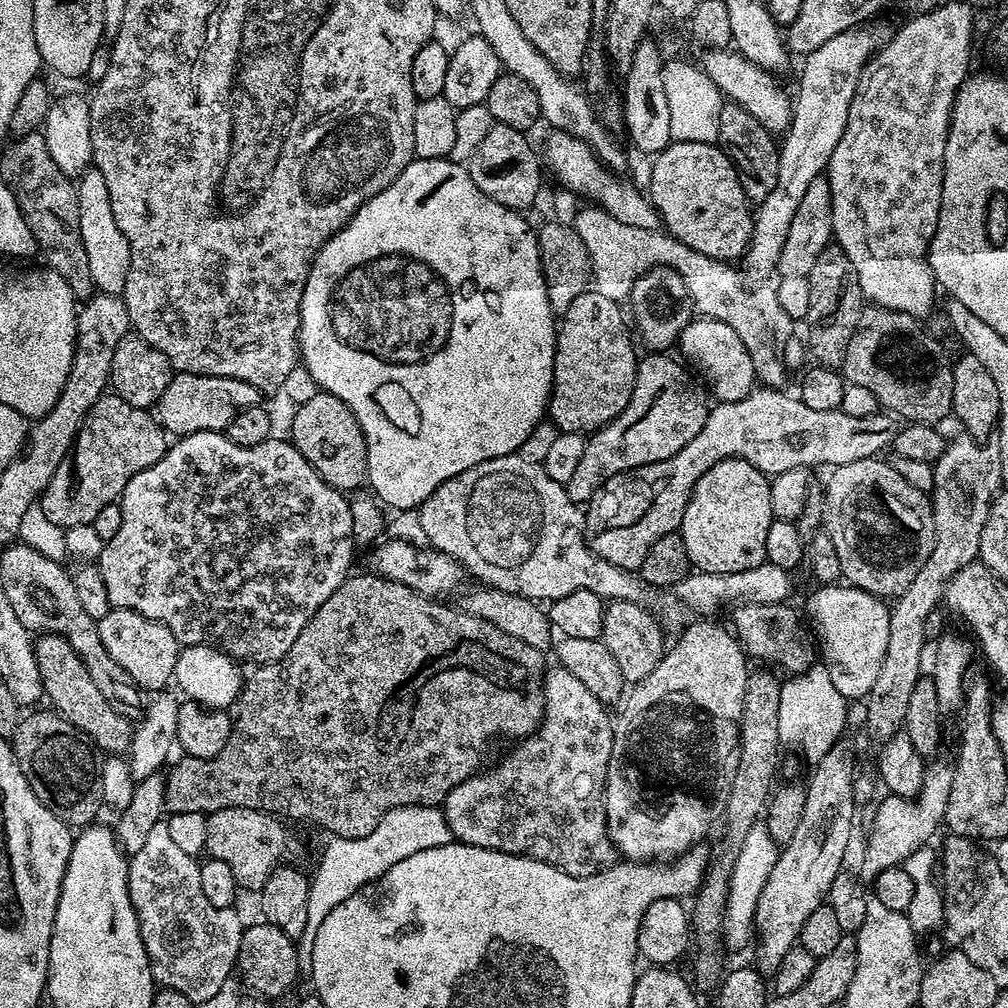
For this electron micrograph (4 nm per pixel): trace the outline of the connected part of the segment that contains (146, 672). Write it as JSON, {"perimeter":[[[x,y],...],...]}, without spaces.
{"perimeter":[[[111,607],[105,617],[98,622],[98,634],[102,645],[114,661],[122,666],[128,680],[143,690],[160,688],[171,681],[176,674],[176,659],[182,645],[176,641],[174,634],[165,624],[146,618],[134,610]]]}

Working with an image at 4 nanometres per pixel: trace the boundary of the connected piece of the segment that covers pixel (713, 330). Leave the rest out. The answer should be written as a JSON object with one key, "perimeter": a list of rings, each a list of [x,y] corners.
{"perimeter":[[[712,317],[693,319],[678,341],[681,357],[701,376],[711,395],[719,402],[740,401],[749,395],[755,387],[757,374],[753,359],[749,356],[745,344],[738,339],[728,323]]]}

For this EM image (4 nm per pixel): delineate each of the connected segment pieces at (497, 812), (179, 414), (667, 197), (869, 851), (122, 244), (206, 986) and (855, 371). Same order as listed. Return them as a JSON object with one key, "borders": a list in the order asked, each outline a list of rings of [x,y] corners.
{"borders":[[[[559,666],[549,667],[544,673],[544,718],[540,721],[539,728],[531,736],[525,736],[523,740],[519,741],[513,747],[516,749],[505,760],[498,761],[493,768],[485,767],[477,772],[475,776],[466,778],[466,782],[454,786],[454,790],[450,790],[450,794],[444,799],[442,811],[453,837],[461,844],[469,844],[486,850],[505,852],[511,856],[525,856],[531,860],[546,862],[550,866],[562,870],[562,874],[570,874],[574,878],[593,876],[617,863],[618,853],[612,845],[612,839],[608,833],[606,814],[604,813],[604,783],[610,766],[612,725],[614,723],[613,717],[610,712],[608,716],[608,712],[609,709],[606,705],[598,698],[594,698],[594,694],[590,694],[590,690],[586,690],[586,686],[582,686],[582,682],[578,682],[578,678],[574,678],[574,674],[570,674],[570,670]]],[[[176,372],[162,398],[154,405],[154,412],[165,433],[176,438],[195,432],[224,432],[234,414],[257,407],[261,403],[260,396],[261,389],[248,382],[224,376]]],[[[673,140],[663,150],[655,153],[653,160],[656,161],[653,162],[652,173],[648,176],[646,192],[662,217],[667,235],[682,241],[698,254],[706,254],[706,258],[725,262],[739,261],[752,237],[754,212],[742,190],[742,182],[731,158],[716,144]]],[[[929,763],[924,769],[924,777],[920,783],[920,792],[913,796],[911,800],[902,798],[901,796],[885,795],[885,800],[880,805],[875,805],[876,813],[872,816],[872,829],[868,832],[868,841],[864,844],[864,861],[861,862],[858,872],[861,877],[875,878],[882,870],[887,868],[895,868],[903,865],[904,859],[907,858],[914,850],[925,847],[929,843],[928,840],[936,832],[936,827],[941,827],[944,819],[944,811],[946,810],[946,802],[950,798],[950,782],[952,781],[953,765],[948,764],[932,764]]],[[[88,169],[77,181],[76,199],[79,206],[79,233],[82,234],[86,258],[89,259],[91,280],[103,295],[121,295],[125,288],[126,274],[129,270],[129,243],[119,230],[110,207],[109,190],[101,172]]],[[[164,822],[150,830],[142,850],[131,853],[128,866],[128,893],[140,923],[152,979],[160,988],[186,994],[196,1006],[218,994],[222,982],[233,975],[246,927],[235,907],[215,908],[202,895],[199,873],[197,857],[185,854],[172,841]]],[[[868,306],[845,348],[842,375],[849,384],[870,390],[879,407],[913,424],[939,425],[952,416],[953,361],[915,316]]]]}

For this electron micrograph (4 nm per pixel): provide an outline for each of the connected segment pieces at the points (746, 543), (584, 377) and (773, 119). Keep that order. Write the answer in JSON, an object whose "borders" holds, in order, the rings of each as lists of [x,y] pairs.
{"borders":[[[[730,458],[710,466],[706,474],[694,486],[694,494],[686,506],[686,514],[678,529],[682,542],[686,542],[689,565],[702,572],[730,574],[738,570],[750,570],[766,561],[766,534],[773,522],[770,506],[770,480],[750,462]]],[[[589,290],[578,294],[559,317],[552,395],[548,398],[546,412],[560,432],[597,432],[618,418],[618,414],[626,410],[626,402],[630,402],[636,381],[637,345],[625,309],[623,312],[620,308],[623,307],[606,298],[606,294]]],[[[708,50],[703,53],[702,67],[706,75],[717,84],[721,93],[731,103],[745,108],[766,131],[773,134],[783,134],[792,125],[793,97],[779,84],[773,73],[759,68],[754,62],[750,62],[745,56],[735,50]]]]}

